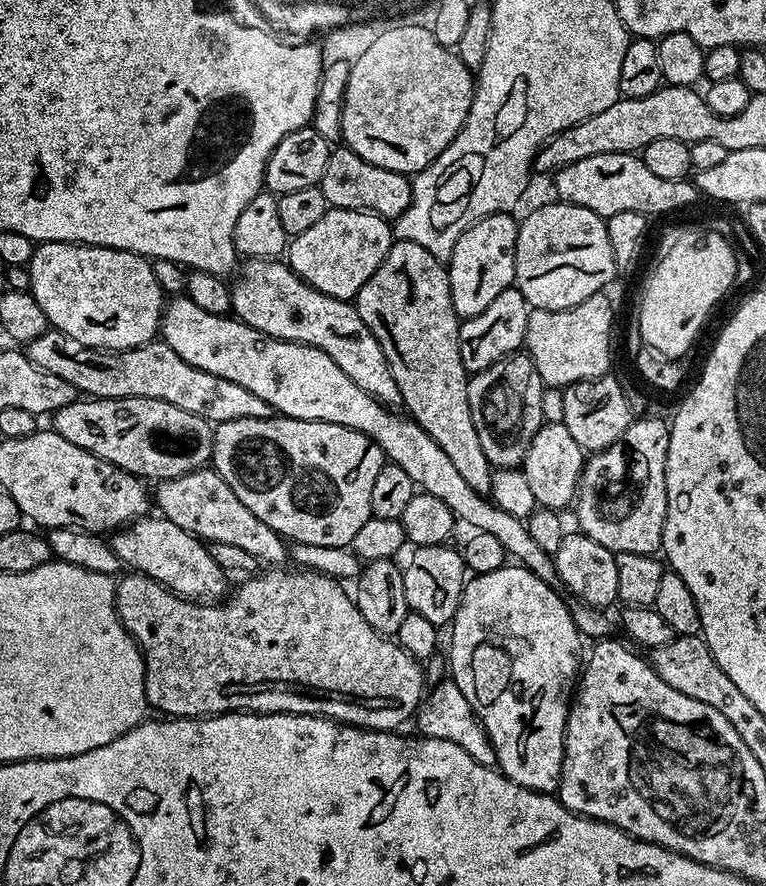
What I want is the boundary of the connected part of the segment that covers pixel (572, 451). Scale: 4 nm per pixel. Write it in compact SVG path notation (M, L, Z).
M545 423L534 434L530 446L526 450L526 458L522 470L526 474L526 483L534 494L537 505L541 508L564 510L576 499L576 489L580 487L580 476L584 472L586 453L574 442L570 430L563 423Z

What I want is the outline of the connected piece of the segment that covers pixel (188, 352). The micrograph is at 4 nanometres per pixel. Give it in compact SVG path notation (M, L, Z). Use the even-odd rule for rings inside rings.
M186 294L173 295L165 303L164 315L160 317L159 335L164 343L170 346L170 350L178 354L178 358L190 362L190 366L198 366L198 370L206 370L210 374L218 374L218 378L227 378L229 382L238 382L238 386L246 386L250 394L258 394L262 402L272 407L273 413L290 418L302 418L310 422L334 422L338 426L346 426L350 430L358 430L366 434L383 450L385 457L391 463L402 466L402 470L410 474L419 491L434 494L434 498L442 498L442 502L450 506L457 521L464 523L465 520L470 526L469 529L494 534L494 538L502 542L509 557L517 565L531 570L538 578L549 582L557 579L553 557L546 550L539 548L534 543L534 538L530 538L525 521L514 518L514 514L506 514L506 510L498 510L498 506L493 504L487 495L475 492L466 484L462 474L458 474L458 470L450 463L450 458L442 454L442 446L438 446L438 442L434 442L434 438L430 438L430 434L426 434L422 426L418 426L415 420L407 415L387 408L375 396L366 394L362 386L354 386L354 382L350 382L350 378L346 378L346 374L342 374L339 366L330 359L330 354L305 344L270 338L231 315L210 314L210 310L202 310L202 306L194 306L194 302Z

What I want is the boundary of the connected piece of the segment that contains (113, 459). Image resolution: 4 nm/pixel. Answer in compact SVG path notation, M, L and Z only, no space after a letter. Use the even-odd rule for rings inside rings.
M78 398L70 402L70 406L62 406L62 410L51 413L51 420L51 431L66 438L66 442L74 442L74 446L82 446L82 450L94 454L98 459L110 462L145 481L178 478L205 467L211 461L214 450L213 425L198 414L190 414L190 410L182 410L182 406L170 406L170 402L162 402L158 398Z

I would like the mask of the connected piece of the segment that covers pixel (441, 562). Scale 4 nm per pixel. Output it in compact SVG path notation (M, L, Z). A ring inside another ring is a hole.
M447 543L434 546L422 546L413 551L408 565L403 565L405 584L405 602L411 611L422 614L426 622L434 622L438 626L451 625L456 617L460 599L466 583L466 569L459 551Z

